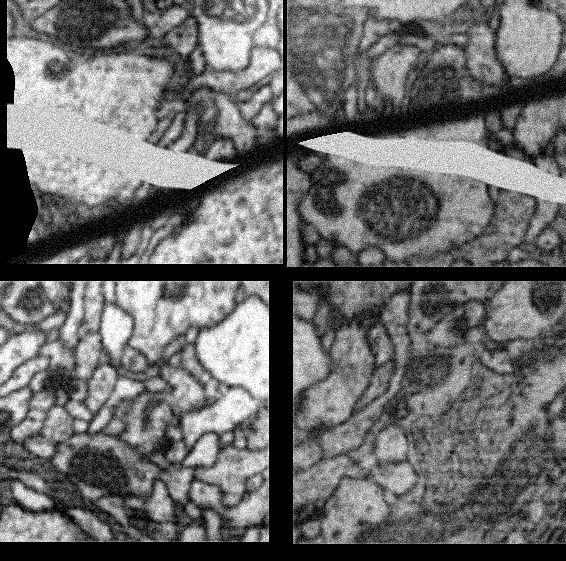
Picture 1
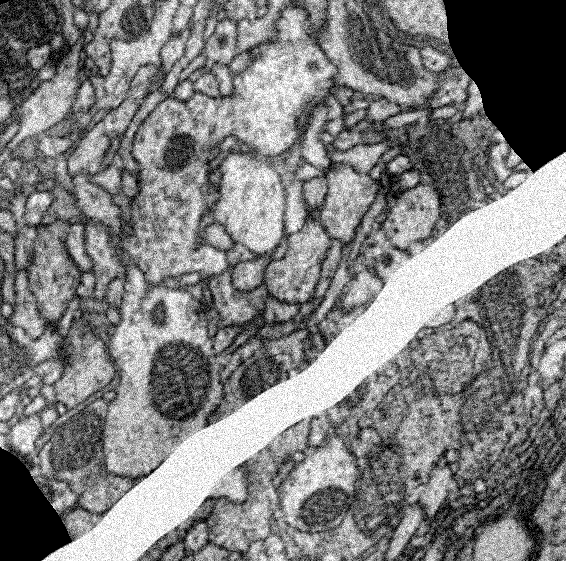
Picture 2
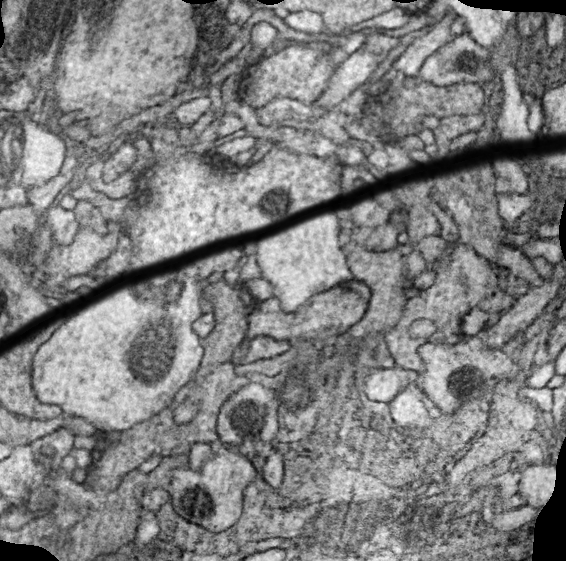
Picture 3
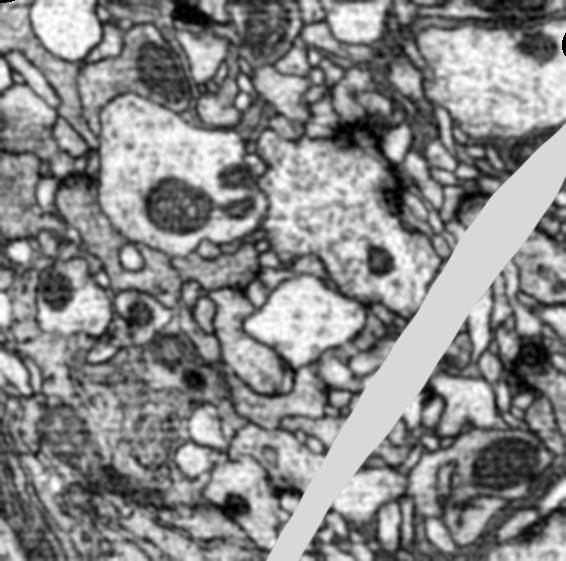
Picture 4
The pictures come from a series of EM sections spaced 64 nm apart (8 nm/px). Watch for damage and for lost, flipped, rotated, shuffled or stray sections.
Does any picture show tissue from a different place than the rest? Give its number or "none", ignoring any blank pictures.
none

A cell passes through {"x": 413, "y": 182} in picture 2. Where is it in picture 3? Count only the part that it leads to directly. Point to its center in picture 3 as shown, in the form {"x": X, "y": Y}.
{"x": 476, "y": 319}

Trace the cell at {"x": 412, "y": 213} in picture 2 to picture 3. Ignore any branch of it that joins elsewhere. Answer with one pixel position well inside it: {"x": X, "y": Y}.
{"x": 452, "y": 375}

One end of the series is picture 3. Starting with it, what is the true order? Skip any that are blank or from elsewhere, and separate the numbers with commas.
3, 4, 1, 2

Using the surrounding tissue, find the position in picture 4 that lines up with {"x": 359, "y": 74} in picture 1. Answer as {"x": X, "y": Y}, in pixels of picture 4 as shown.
{"x": 230, "y": 50}

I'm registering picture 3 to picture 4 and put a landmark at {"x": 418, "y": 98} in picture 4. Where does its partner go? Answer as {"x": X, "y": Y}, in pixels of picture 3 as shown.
{"x": 128, "y": 119}

